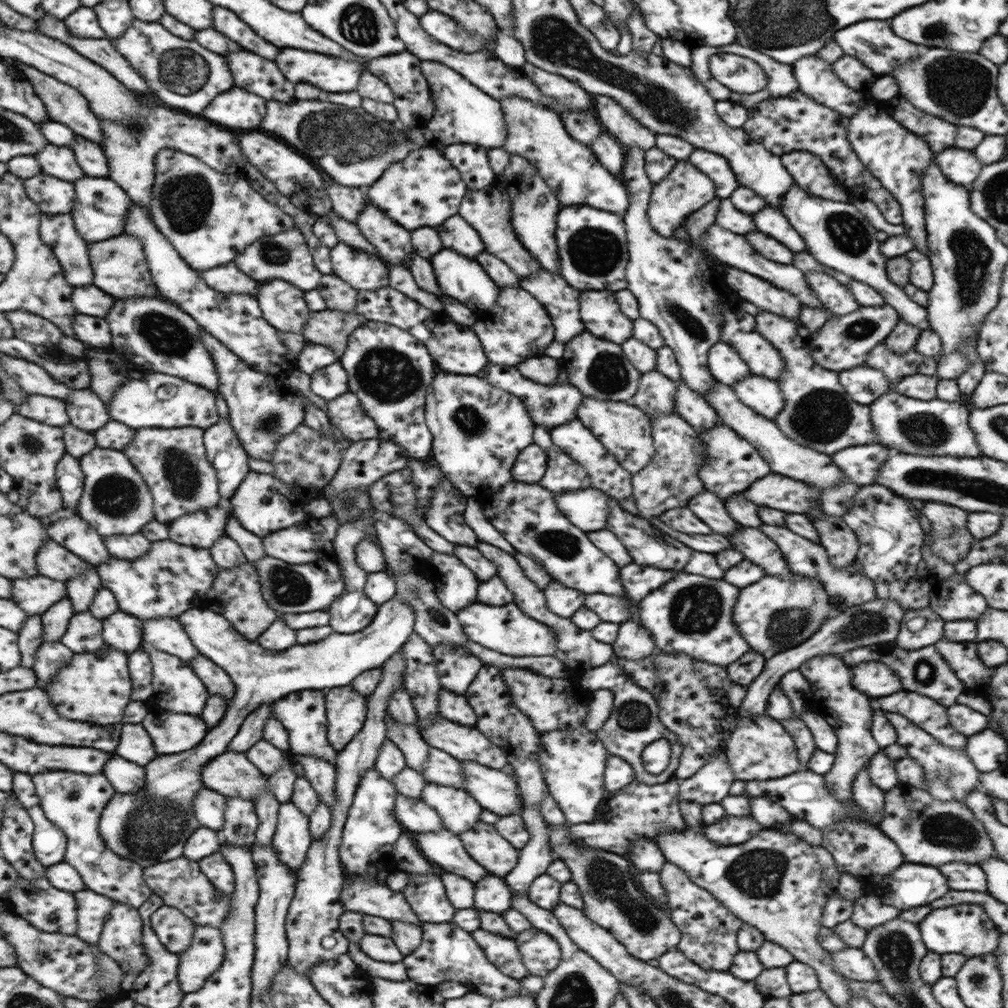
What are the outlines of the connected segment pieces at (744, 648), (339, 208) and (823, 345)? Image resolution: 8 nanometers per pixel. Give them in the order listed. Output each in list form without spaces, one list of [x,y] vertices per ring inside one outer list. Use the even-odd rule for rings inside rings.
[[[682,572],[670,582],[666,582],[662,588],[654,590],[652,594],[648,594],[636,603],[638,622],[651,632],[655,647],[662,652],[684,653],[694,660],[726,668],[751,650],[732,622],[733,606],[736,604],[739,592],[740,588],[728,584],[723,578],[702,578]]]
[[[327,179],[326,194],[328,194],[330,202],[332,202],[332,208],[336,215],[356,224],[356,219],[362,213],[367,200],[359,188],[338,185]]]
[[[888,304],[860,307],[850,315],[834,316],[810,337],[813,359],[822,368],[837,373],[860,366],[864,364],[870,351],[894,330],[898,320],[898,312]]]

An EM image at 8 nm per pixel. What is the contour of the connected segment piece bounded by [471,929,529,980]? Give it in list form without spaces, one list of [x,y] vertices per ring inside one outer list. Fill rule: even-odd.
[[[484,929],[474,930],[471,936],[484,951],[486,958],[502,974],[516,980],[529,975],[514,939],[510,940],[510,938],[504,938],[500,934],[494,934]]]

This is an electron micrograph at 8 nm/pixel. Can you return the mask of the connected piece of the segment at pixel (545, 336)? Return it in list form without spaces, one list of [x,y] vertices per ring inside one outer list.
[[[500,286],[496,304],[489,311],[477,313],[472,330],[480,338],[487,359],[492,364],[517,367],[530,357],[544,356],[548,345],[555,340],[555,328],[542,304],[520,286]]]

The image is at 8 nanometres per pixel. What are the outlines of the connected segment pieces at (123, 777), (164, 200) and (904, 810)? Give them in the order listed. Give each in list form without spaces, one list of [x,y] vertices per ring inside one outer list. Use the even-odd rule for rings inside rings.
[[[112,756],[104,765],[103,774],[118,793],[138,793],[147,782],[147,770],[135,762],[120,756]]]
[[[173,148],[159,150],[154,159],[154,167],[156,176],[152,184],[152,208],[150,208],[153,223],[168,238],[179,256],[199,272],[232,263],[259,239],[295,228],[293,218],[265,200],[241,174],[217,172],[205,161],[198,160],[198,157]]]
[[[900,783],[896,788],[885,792],[885,805],[883,807],[883,817],[877,827],[898,845],[905,862],[933,867],[951,862],[979,865],[984,859],[998,857],[984,825],[975,818],[974,813],[964,802],[942,802],[934,799],[927,791]]]

